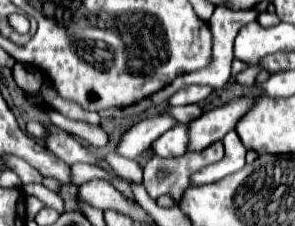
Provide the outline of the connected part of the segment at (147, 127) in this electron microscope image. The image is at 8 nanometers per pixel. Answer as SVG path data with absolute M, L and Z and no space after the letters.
M159 115L149 121L141 121L121 137L119 145L115 147L115 153L125 159L137 159L141 153L151 149L157 137L161 137L165 131L169 131L175 125L177 121L171 119L169 115Z

